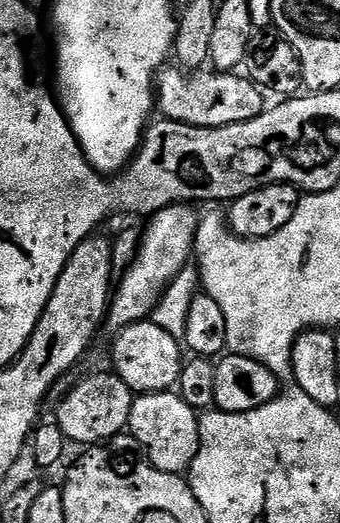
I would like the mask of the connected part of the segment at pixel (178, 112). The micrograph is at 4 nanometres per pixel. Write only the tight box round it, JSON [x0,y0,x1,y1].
[155,68,267,129]

